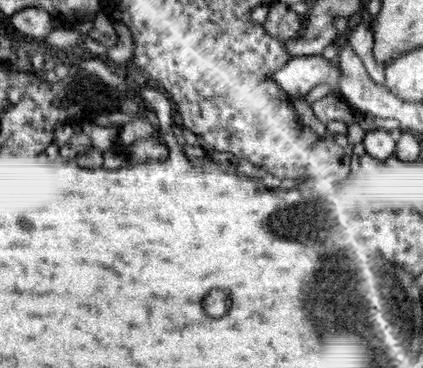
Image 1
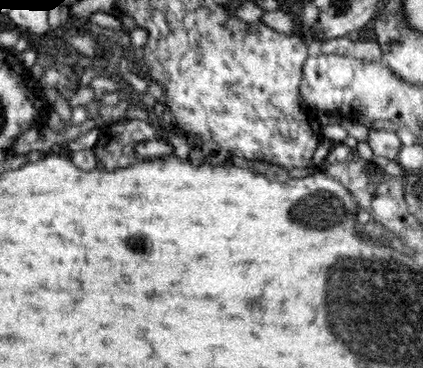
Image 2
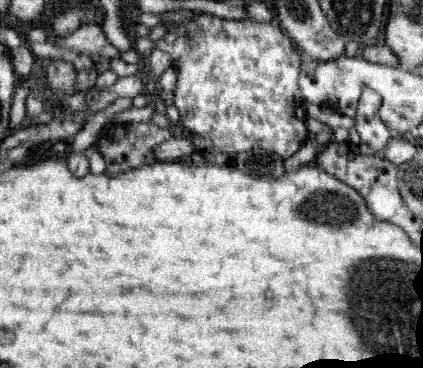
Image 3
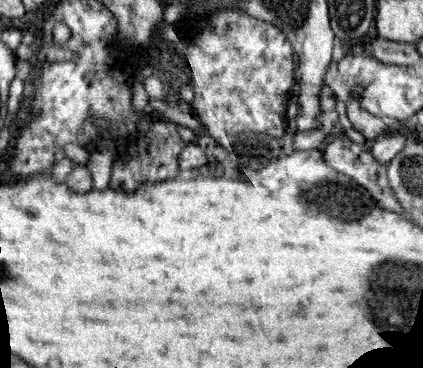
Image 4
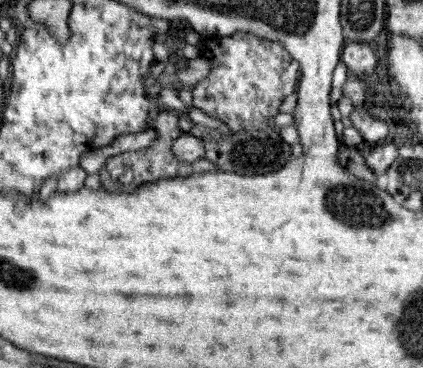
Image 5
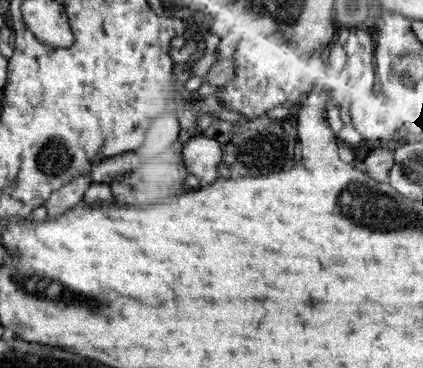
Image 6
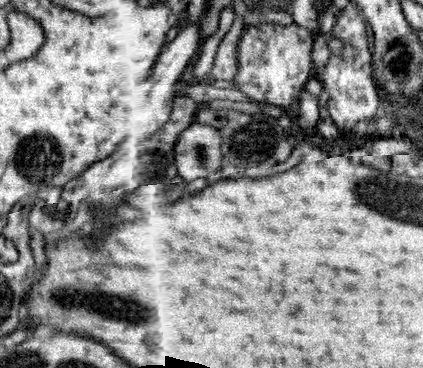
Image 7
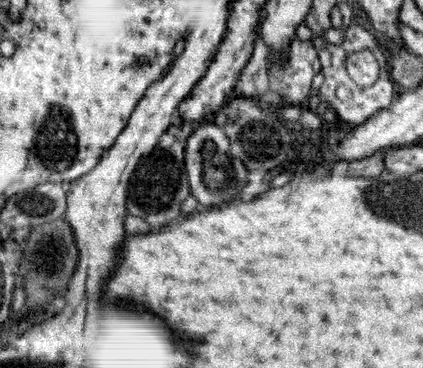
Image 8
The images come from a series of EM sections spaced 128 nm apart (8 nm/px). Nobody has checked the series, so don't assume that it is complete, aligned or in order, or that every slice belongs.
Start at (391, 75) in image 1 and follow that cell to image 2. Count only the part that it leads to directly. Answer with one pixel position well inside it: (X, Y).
(417, 57)

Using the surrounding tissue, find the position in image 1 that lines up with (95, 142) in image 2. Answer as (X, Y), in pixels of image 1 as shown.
(97, 144)

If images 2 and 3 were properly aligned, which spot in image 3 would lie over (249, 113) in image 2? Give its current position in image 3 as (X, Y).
(244, 111)

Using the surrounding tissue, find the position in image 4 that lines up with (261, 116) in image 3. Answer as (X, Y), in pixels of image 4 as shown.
(256, 109)

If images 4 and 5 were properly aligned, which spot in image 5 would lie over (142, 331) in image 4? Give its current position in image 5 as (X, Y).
(134, 324)

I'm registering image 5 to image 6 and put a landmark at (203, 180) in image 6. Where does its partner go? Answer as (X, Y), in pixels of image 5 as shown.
(198, 177)

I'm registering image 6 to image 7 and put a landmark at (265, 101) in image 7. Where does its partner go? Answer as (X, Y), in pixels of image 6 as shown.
(276, 107)

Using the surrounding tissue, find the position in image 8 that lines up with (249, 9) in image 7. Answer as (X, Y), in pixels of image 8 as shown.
(261, 14)

